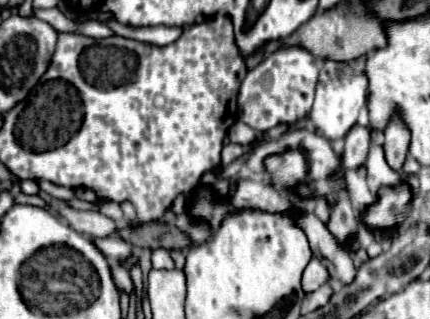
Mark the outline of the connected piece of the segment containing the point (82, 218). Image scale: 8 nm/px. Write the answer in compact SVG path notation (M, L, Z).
M63 205L57 209L57 215L77 233L83 233L87 237L109 237L117 231L115 223L97 213L97 211L81 211L81 209L73 209L69 205Z

